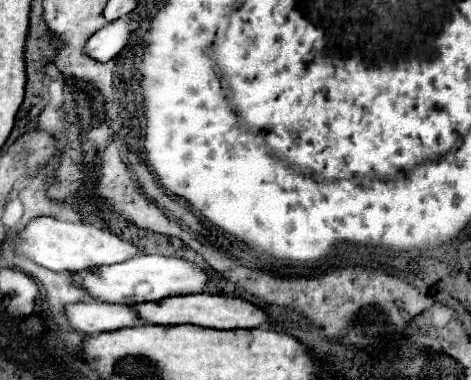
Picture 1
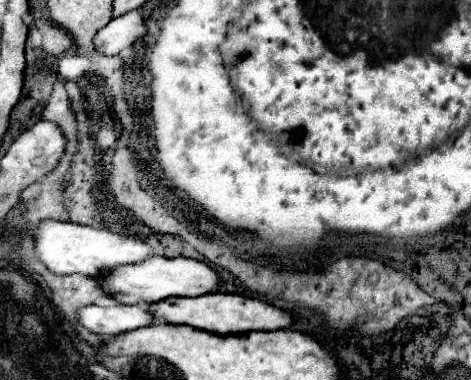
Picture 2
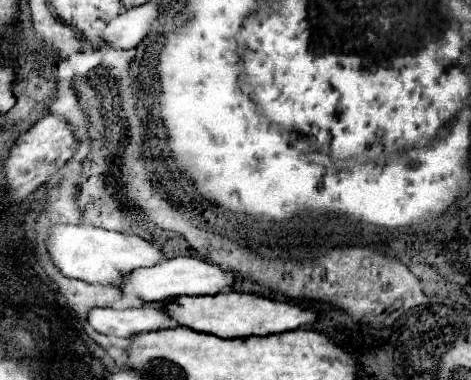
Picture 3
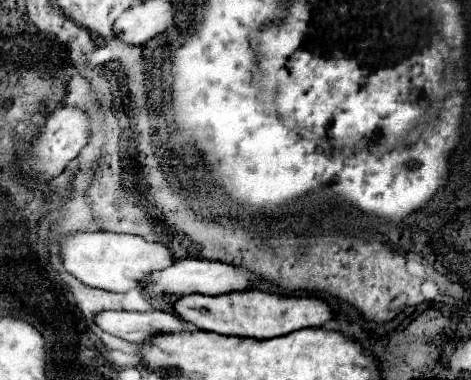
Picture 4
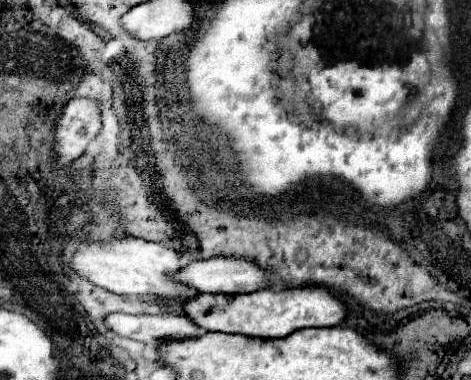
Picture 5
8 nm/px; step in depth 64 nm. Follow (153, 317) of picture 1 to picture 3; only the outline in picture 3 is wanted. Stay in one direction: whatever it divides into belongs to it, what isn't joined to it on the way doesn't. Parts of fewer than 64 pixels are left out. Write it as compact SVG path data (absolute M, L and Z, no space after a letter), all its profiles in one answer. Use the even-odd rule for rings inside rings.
M216 294L216 296L180 296L166 304L166 314L180 326L188 326L196 332L208 332L220 338L244 338L244 336L268 336L288 330L296 330L302 324L316 322L316 312L292 302L278 302L256 294Z

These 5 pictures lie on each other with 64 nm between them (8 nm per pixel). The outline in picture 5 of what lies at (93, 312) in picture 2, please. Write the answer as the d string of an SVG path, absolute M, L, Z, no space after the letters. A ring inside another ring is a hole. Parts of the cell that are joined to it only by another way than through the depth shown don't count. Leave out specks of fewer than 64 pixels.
M108 314L104 324L118 336L126 336L150 346L160 346L164 340L184 340L202 334L202 330L190 318L172 314Z

